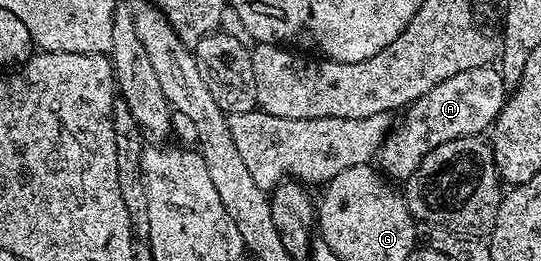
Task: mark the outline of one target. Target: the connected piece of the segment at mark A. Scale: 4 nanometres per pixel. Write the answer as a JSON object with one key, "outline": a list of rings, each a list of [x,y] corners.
{"outline":[[[456,78],[446,80],[429,94],[417,98],[407,105],[403,116],[387,133],[383,145],[377,153],[377,168],[391,182],[406,182],[421,166],[429,150],[437,150],[453,138],[465,138],[486,133],[501,114],[503,105],[509,99],[509,89],[499,78],[493,80],[471,80],[475,78]]]}

